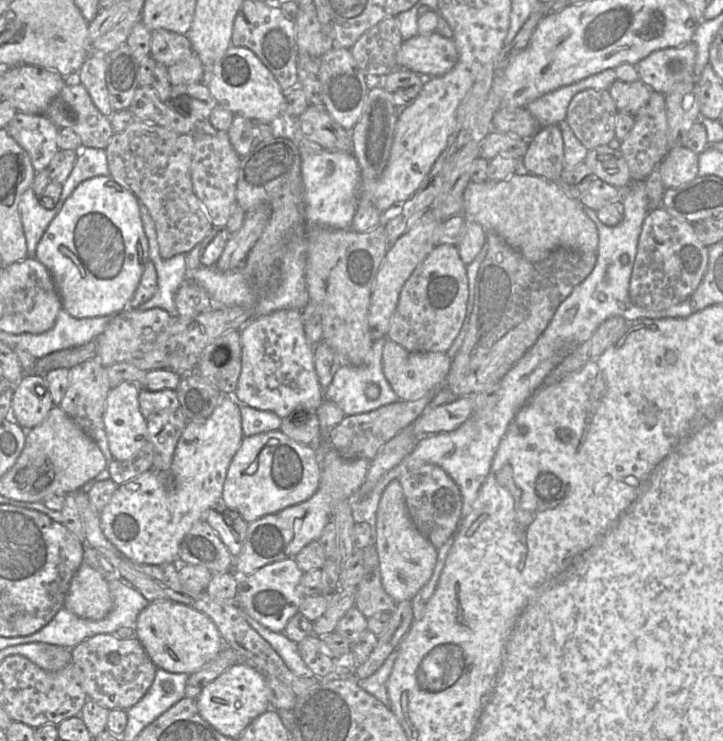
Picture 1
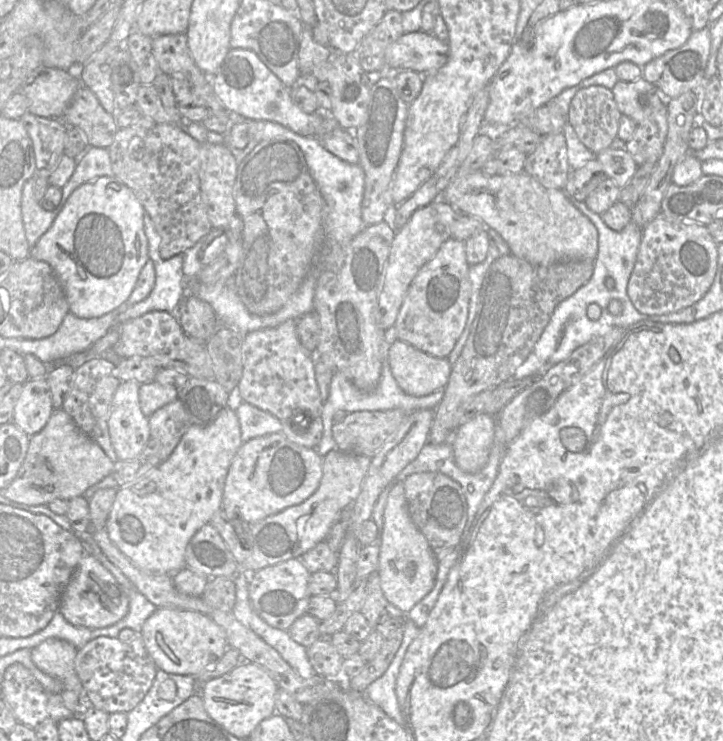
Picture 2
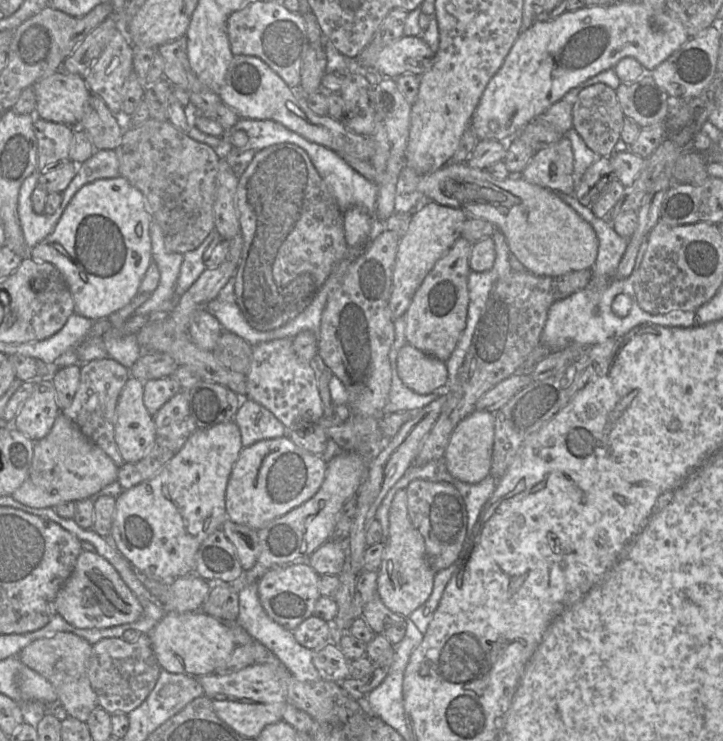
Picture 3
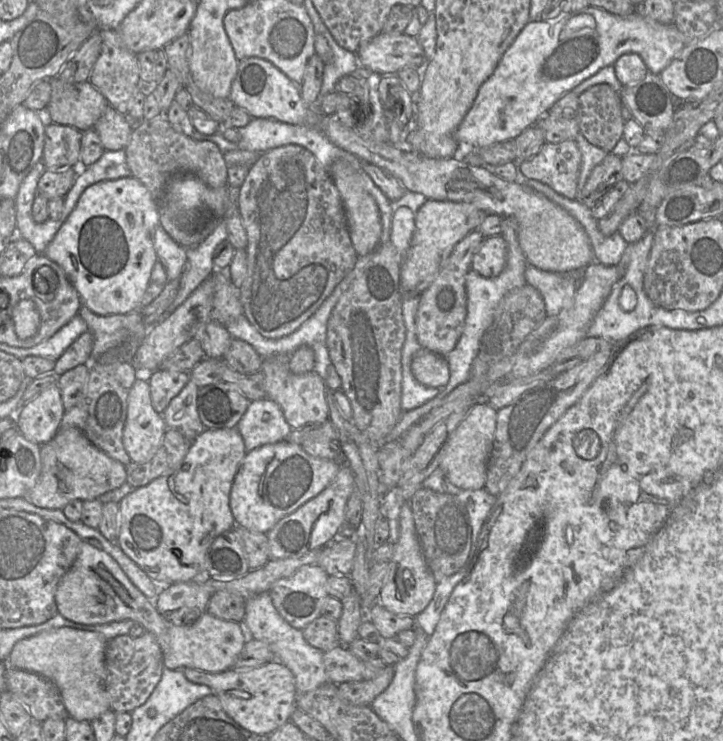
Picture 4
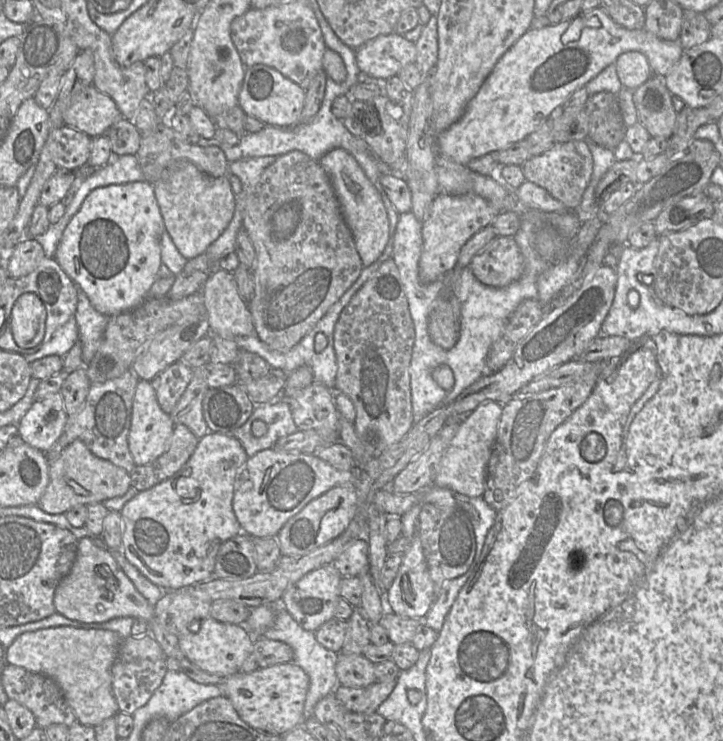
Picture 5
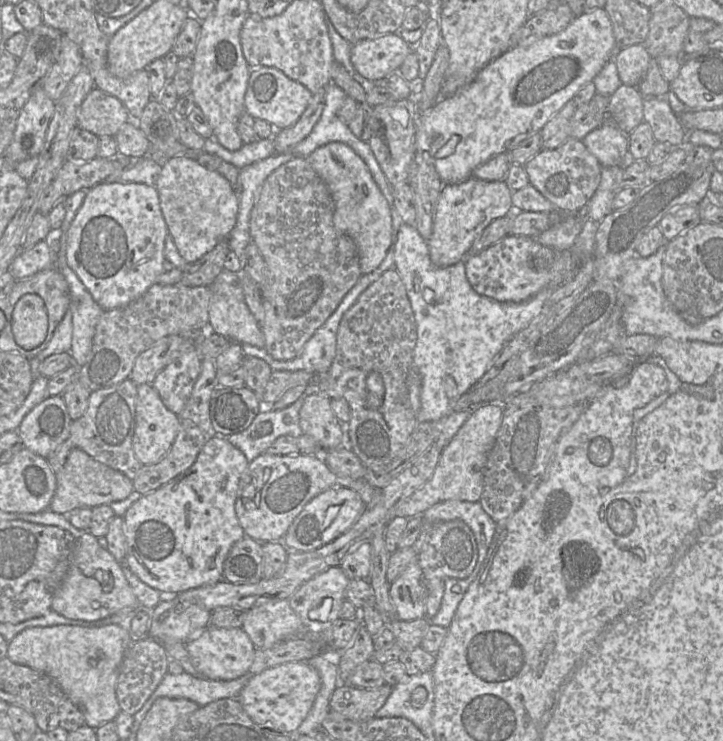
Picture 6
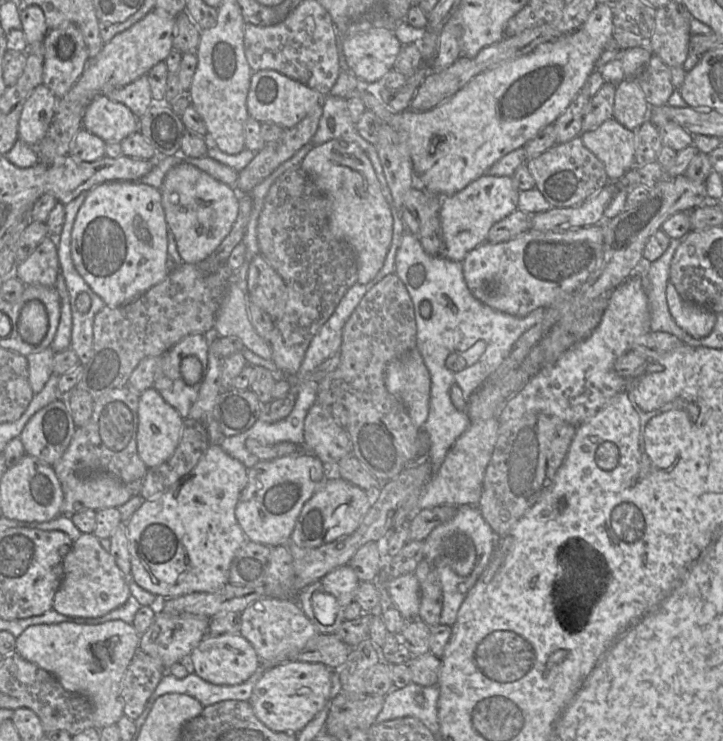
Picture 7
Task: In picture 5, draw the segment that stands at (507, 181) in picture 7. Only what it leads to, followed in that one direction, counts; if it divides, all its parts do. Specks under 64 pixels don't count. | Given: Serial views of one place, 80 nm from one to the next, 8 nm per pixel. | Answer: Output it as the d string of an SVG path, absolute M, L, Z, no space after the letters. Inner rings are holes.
M438 194L427 218L421 224L422 252L418 264L419 280L423 284L442 278L455 268L463 245L478 231L488 226L500 212L476 194Z

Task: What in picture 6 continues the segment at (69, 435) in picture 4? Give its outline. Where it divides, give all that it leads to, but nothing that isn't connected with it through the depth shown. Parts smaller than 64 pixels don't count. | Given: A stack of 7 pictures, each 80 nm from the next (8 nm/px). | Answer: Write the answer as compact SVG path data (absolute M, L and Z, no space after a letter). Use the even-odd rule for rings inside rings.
M73 448L69 452L62 469L55 475L57 486L49 509L63 515L69 515L80 508L93 508L122 501L135 490L132 480L125 474L96 461L80 448Z

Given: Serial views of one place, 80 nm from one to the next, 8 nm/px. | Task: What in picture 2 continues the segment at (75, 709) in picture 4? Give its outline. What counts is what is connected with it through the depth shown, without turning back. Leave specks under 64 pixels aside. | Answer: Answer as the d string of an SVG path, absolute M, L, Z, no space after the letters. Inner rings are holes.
M50 638L31 649L31 659L42 672L60 679L64 690L73 691L80 697L82 713L88 703L75 668L77 652L78 649L68 641Z

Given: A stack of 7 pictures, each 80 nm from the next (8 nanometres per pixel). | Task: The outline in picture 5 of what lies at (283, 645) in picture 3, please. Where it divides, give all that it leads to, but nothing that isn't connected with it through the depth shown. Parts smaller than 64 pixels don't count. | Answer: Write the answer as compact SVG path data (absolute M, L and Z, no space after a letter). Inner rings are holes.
M281 603L266 604L273 605L276 611L274 624L265 632L263 637L279 640L290 645L294 650L293 662L304 669L310 678L310 685L305 700L305 715L313 716L315 705L325 696L334 692L339 685L336 675L337 655L318 642L315 632L304 629L288 612Z

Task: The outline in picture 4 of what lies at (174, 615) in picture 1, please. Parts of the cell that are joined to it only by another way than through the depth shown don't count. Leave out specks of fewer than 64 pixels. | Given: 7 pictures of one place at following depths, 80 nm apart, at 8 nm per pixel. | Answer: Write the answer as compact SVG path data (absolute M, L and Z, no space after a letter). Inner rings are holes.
M204 612L194 625L170 624L168 632L156 638L162 648L166 668L222 672L233 668L249 636L242 623L220 619Z

